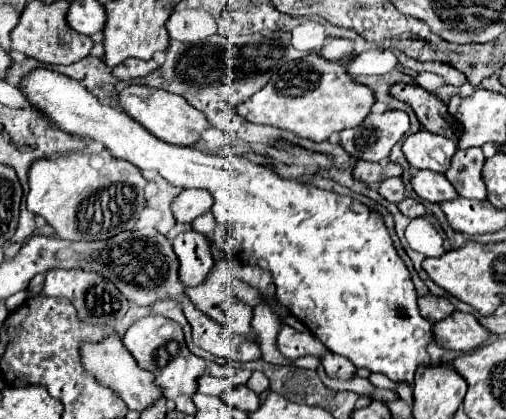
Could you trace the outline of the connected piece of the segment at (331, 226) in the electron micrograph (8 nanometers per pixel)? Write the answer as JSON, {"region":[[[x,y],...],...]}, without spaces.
{"region":[[[45,68],[33,70],[23,80],[23,94],[39,112],[59,124],[65,132],[101,142],[111,156],[127,160],[141,170],[155,170],[173,186],[209,190],[213,196],[211,212],[217,222],[215,236],[219,248],[243,264],[255,264],[269,270],[277,288],[277,300],[299,318],[309,332],[327,346],[327,350],[345,356],[349,362],[367,368],[369,372],[381,372],[393,382],[411,384],[419,366],[431,366],[427,346],[433,336],[433,324],[419,314],[417,292],[409,270],[397,256],[381,214],[349,196],[339,196],[313,184],[283,178],[275,170],[253,164],[243,156],[203,154],[197,148],[165,144],[149,134],[139,122],[131,120],[123,110],[99,102],[87,88],[83,88],[83,84],[59,72]]]}

